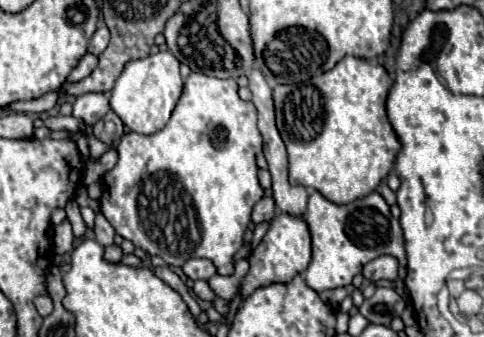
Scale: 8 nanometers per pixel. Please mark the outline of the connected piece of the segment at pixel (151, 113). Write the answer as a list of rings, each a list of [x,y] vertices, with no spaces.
[[[158,51],[144,59],[128,61],[110,91],[110,107],[124,121],[130,131],[152,135],[168,123],[178,99],[182,95],[180,61],[170,51]]]

